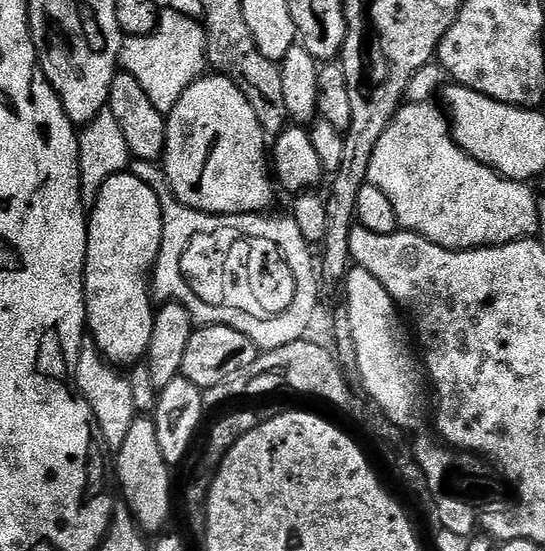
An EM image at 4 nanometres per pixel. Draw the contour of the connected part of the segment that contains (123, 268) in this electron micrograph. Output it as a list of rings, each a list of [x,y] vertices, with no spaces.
[[[131,171],[116,173],[103,183],[87,220],[85,323],[92,344],[109,364],[132,367],[148,354],[151,343],[155,316],[151,274],[163,243],[161,200]]]

